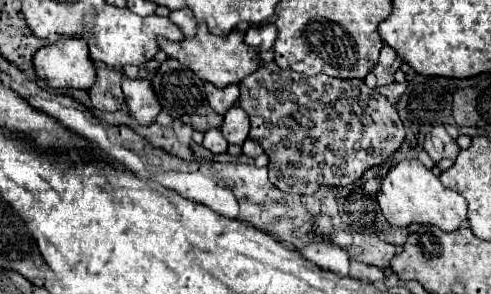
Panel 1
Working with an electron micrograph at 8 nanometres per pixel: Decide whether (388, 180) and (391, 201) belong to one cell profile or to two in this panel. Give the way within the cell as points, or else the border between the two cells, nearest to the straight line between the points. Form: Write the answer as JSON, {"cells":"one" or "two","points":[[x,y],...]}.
{"cells":"one","points":[[389,191]]}

